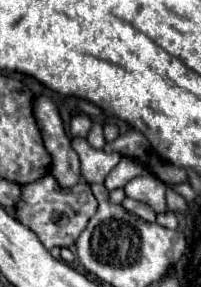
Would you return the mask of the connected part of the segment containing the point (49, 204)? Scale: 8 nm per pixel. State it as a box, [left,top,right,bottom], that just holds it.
[16,175,98,249]

